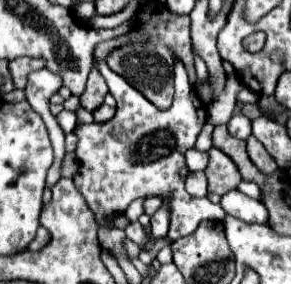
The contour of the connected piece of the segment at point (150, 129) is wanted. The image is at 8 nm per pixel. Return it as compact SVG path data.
M114 40L100 42L94 50L94 56L100 74L104 76L109 92L116 100L116 114L108 122L78 122L74 128L78 138L76 158L80 166L72 180L92 210L96 224L110 228L114 216L124 214L128 204L140 196L170 198L170 240L192 234L202 220L222 220L226 214L218 204L212 204L206 198L188 198L190 194L184 190L184 178L188 176L184 152L194 146L196 136L208 118L208 112L194 86L188 82L183 63L179 60L174 63L174 104L170 110L158 110L122 76L114 74L104 64L106 54L114 48Z

